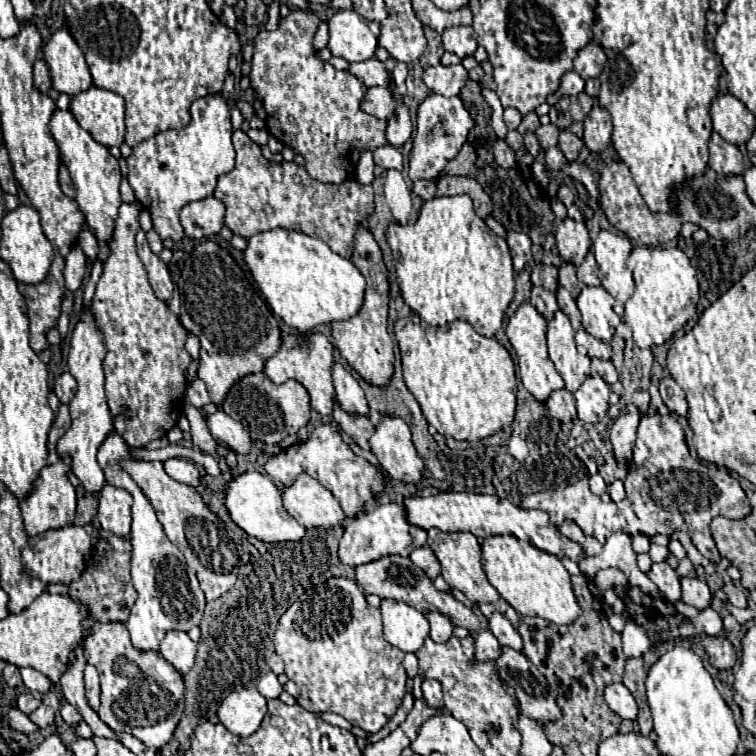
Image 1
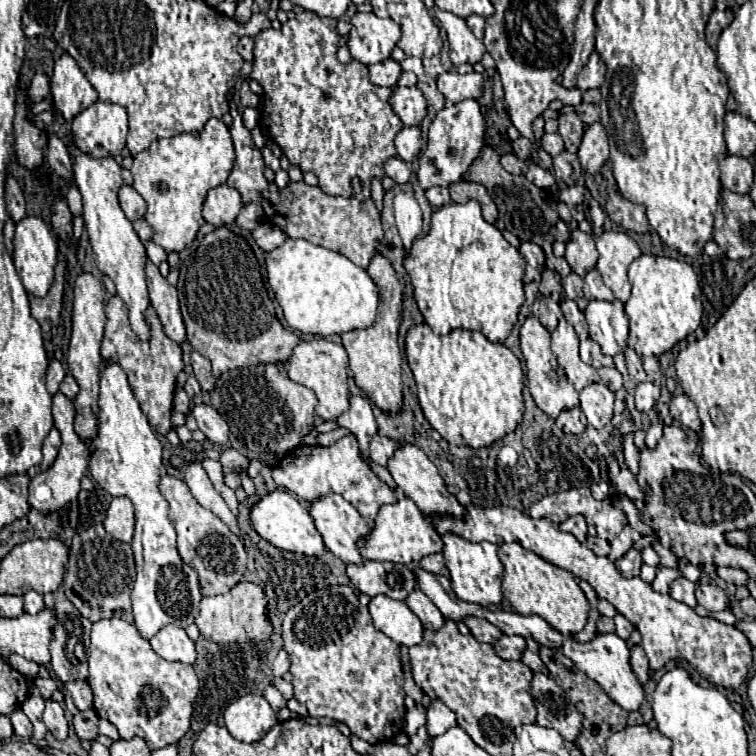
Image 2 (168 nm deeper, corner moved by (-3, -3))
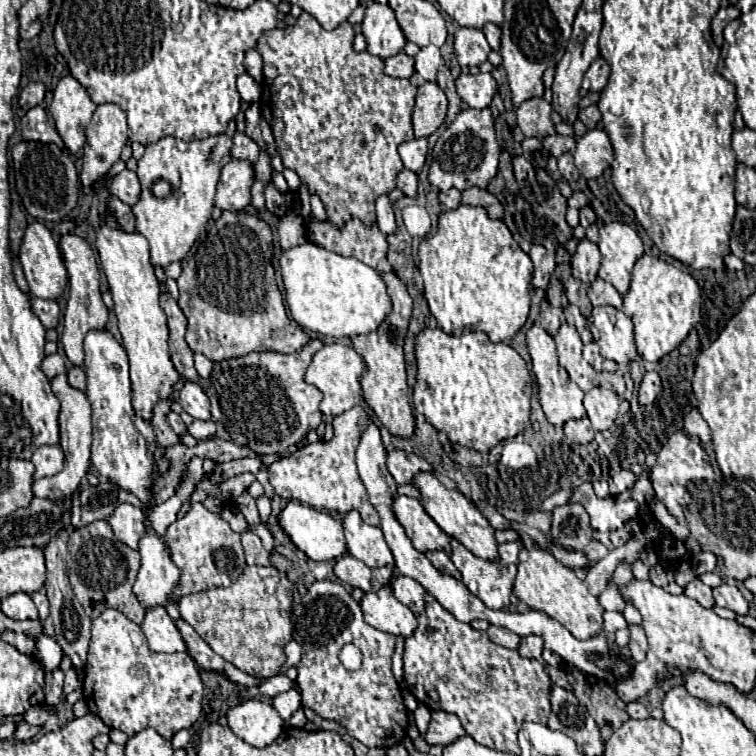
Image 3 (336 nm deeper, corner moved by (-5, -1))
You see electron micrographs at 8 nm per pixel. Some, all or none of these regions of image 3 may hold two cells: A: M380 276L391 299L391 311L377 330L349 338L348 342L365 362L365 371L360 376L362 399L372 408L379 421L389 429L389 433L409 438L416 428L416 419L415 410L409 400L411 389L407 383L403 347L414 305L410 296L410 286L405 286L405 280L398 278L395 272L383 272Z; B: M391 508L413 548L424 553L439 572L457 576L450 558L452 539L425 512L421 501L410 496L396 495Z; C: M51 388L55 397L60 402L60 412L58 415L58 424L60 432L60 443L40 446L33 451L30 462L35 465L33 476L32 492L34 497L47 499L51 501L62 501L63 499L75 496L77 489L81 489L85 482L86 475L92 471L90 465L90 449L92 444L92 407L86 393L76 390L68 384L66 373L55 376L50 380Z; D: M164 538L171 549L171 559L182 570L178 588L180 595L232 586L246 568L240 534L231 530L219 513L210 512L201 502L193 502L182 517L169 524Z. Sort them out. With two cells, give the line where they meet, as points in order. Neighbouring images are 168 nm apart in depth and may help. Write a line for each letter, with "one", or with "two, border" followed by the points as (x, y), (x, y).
A: one
B: two, border (423, 552), (442, 549), (449, 555)
C: two, border (60, 443), (63, 452), (62, 468), (53, 475), (39, 477), (34, 480)
D: one

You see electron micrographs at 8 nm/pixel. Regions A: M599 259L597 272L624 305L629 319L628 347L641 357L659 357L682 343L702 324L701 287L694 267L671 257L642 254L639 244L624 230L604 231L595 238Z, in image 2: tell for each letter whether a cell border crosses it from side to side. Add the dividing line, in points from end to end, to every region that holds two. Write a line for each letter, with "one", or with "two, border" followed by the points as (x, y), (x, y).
A: two, border (642, 254), (628, 266), (627, 277), (631, 289), (623, 304)

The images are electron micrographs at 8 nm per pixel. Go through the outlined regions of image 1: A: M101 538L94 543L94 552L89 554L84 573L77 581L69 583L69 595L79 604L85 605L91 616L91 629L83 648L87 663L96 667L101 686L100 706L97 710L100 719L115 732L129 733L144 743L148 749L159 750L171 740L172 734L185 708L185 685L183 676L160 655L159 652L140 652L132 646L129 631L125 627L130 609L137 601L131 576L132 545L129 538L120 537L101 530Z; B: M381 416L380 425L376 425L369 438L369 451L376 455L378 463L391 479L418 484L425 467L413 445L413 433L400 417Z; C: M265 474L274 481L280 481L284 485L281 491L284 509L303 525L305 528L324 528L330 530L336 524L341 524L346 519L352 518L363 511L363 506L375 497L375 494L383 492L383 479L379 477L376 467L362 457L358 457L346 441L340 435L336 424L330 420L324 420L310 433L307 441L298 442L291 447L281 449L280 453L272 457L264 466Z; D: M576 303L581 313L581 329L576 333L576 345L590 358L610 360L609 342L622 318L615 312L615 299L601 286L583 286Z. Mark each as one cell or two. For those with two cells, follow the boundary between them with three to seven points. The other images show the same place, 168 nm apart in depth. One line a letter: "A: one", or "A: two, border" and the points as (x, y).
A: two, border (92, 622), (121, 621), (124, 623)
B: one
C: two, border (285, 486), (290, 484), (300, 473), (309, 474), (337, 500), (347, 518)
D: two, border (581, 328), (583, 327), (596, 338), (608, 342)

